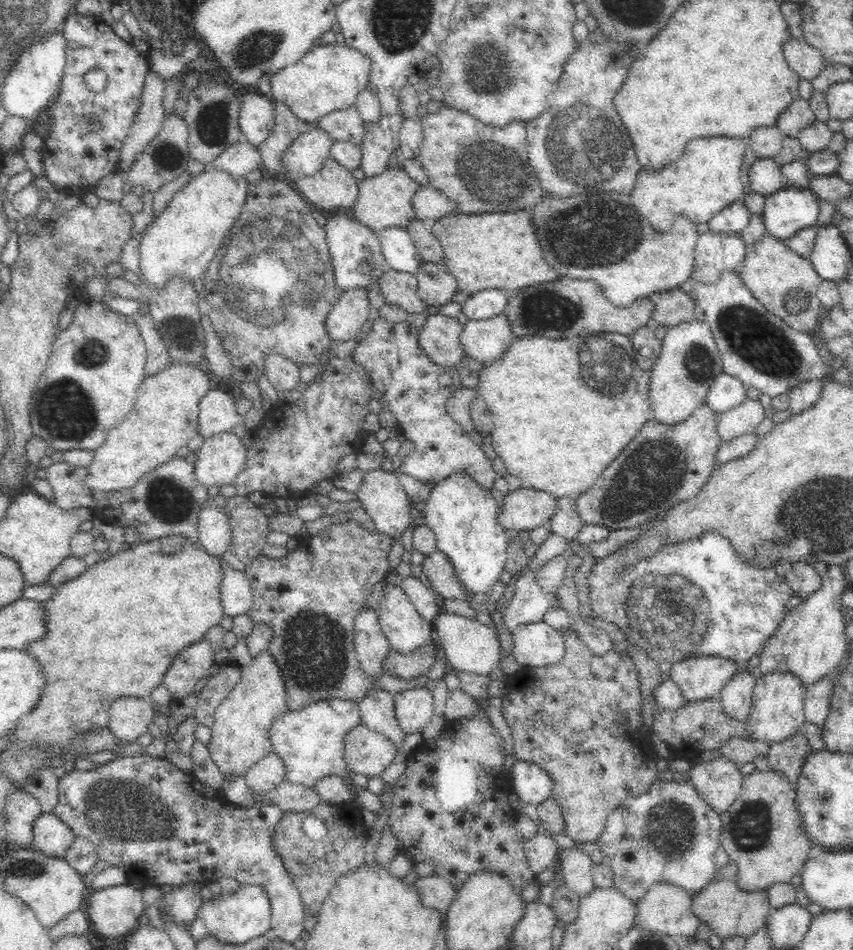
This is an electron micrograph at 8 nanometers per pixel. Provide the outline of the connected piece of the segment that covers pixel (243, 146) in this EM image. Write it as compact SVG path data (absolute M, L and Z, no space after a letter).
M243 140L235 142L214 158L208 165L211 168L228 171L230 177L244 177L254 169L262 167L259 146Z

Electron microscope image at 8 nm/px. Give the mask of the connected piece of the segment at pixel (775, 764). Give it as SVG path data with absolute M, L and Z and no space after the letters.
M801 730L786 740L769 745L767 758L769 767L773 771L780 771L786 775L790 785L798 788L798 778L806 758L813 753L812 746L804 737Z

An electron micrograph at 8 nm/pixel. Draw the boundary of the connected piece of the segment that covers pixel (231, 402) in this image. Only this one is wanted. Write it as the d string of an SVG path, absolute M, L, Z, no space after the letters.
M210 389L199 402L197 432L207 439L243 424L244 415L236 411L237 405L235 399L226 392Z

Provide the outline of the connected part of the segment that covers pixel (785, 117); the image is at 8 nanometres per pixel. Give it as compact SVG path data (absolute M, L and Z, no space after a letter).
M799 96L780 114L776 126L783 135L797 138L800 130L811 126L816 120L808 100Z

